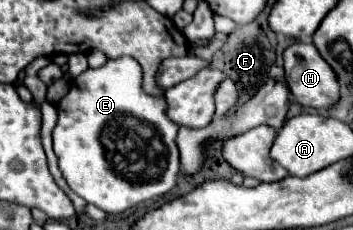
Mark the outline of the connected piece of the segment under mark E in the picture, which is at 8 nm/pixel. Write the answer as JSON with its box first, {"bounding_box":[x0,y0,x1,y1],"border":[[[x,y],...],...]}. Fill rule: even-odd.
{"bounding_box":[53,57,179,213],"border":[[[133,57],[107,59],[107,63],[103,67],[97,67],[97,69],[89,67],[87,71],[83,71],[79,77],[73,79],[73,85],[71,85],[69,93],[55,107],[57,107],[57,113],[59,113],[59,119],[57,119],[57,125],[53,129],[53,151],[57,155],[59,169],[61,169],[63,177],[67,179],[69,187],[79,197],[83,197],[87,203],[103,209],[105,213],[123,213],[125,209],[135,207],[139,203],[147,203],[147,201],[159,199],[161,195],[169,193],[177,185],[177,177],[179,177],[179,149],[177,149],[175,137],[177,137],[177,129],[179,127],[173,121],[167,121],[167,117],[165,117],[165,107],[167,107],[165,99],[163,97],[151,97],[151,95],[147,95],[143,91],[143,69],[141,69],[141,65]]]}

